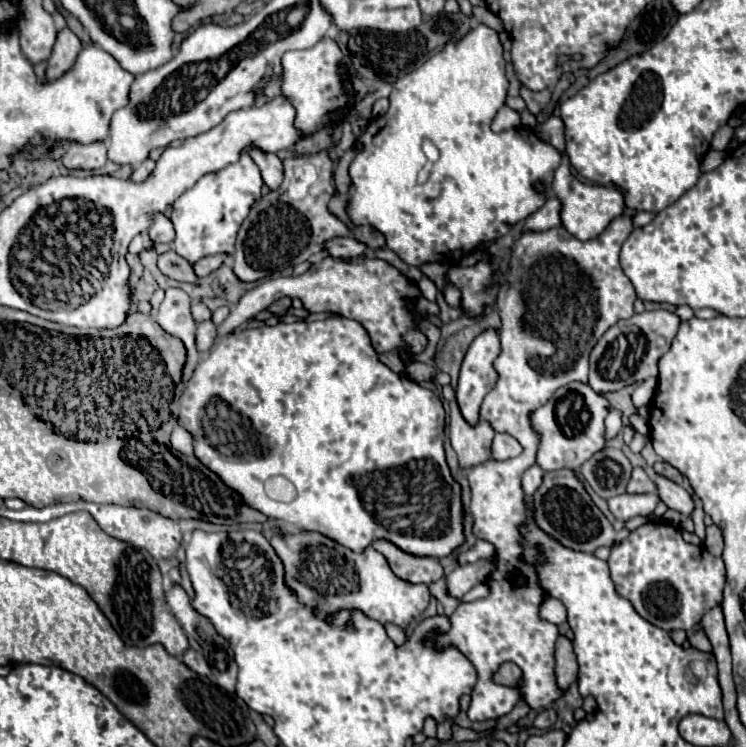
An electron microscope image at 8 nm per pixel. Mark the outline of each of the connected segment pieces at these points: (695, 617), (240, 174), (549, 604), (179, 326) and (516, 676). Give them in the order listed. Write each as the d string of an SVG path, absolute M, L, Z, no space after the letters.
M648 522L630 532L630 536L620 544L614 544L608 566L618 594L628 598L642 618L666 632L690 630L692 626L700 624L708 610L720 606L722 602L722 590L726 584L724 562L712 556L706 548L685 542L677 527L664 522Z
M242 152L240 160L236 164L230 164L224 170L202 176L190 190L186 190L172 204L174 210L172 210L170 220L176 230L174 250L178 254L182 254L184 258L188 258L188 246L192 246L190 254L194 254L194 246L196 246L196 254L210 256L210 254L222 252L222 254L232 256L238 228L240 228L242 220L248 216L254 200L260 198L262 186L264 186L264 182L262 182L260 170L248 152Z
M548 596L548 598L544 598L544 602L540 604L540 616L542 616L544 620L552 622L552 624L560 624L560 622L566 620L566 606L564 606L560 600Z
M168 288L166 296L158 308L158 314L154 316L156 322L172 336L180 338L188 350L188 360L182 372L182 378L188 380L198 358L200 352L194 346L194 330L196 330L196 322L190 316L190 298L184 290L180 288Z
M506 662L498 668L498 672L494 672L494 682L496 684L506 684L506 686L516 686L520 680L522 680L522 672L516 664L512 662Z

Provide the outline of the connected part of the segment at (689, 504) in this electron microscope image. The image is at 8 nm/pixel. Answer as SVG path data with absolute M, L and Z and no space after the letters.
M652 472L652 480L656 484L656 492L658 492L660 500L668 508L672 508L672 510L676 510L680 514L690 514L694 510L694 502L692 502L690 494L682 486L678 486L676 482L672 482L672 480L656 474L656 472Z

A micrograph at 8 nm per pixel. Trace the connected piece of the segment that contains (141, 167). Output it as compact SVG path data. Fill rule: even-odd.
M146 158L146 160L142 160L142 164L138 164L138 166L134 168L130 180L134 180L134 182L144 182L152 170L154 170L154 160Z

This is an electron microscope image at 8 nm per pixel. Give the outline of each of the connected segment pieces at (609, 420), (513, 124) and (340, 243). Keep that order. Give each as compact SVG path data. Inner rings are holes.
M610 410L610 414L606 416L606 422L604 422L604 436L606 436L606 442L614 440L616 434L622 430L622 420L620 420L620 412L616 410Z
M502 106L498 110L494 122L492 122L494 132L502 132L506 128L518 128L518 126L520 126L520 114L514 112L514 110L510 110L508 106Z
M334 238L326 244L326 252L336 258L360 258L366 256L368 246L356 238Z

